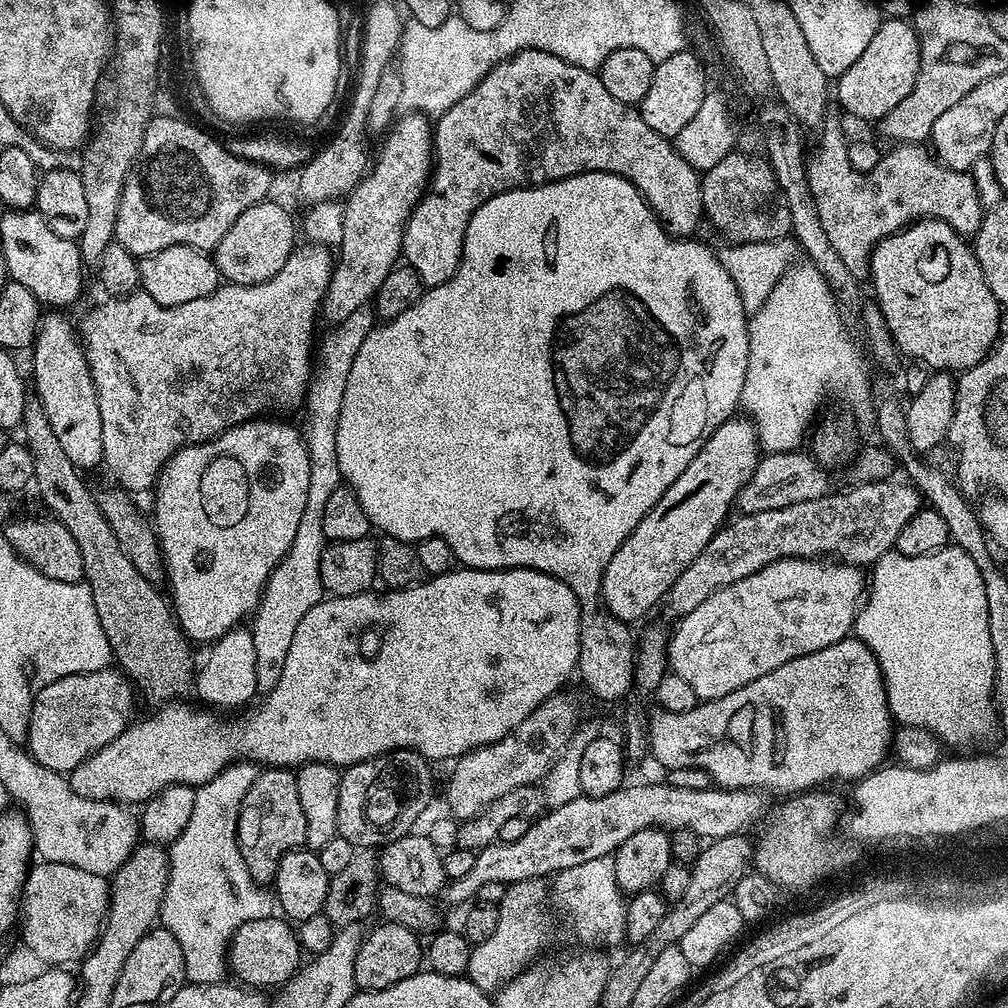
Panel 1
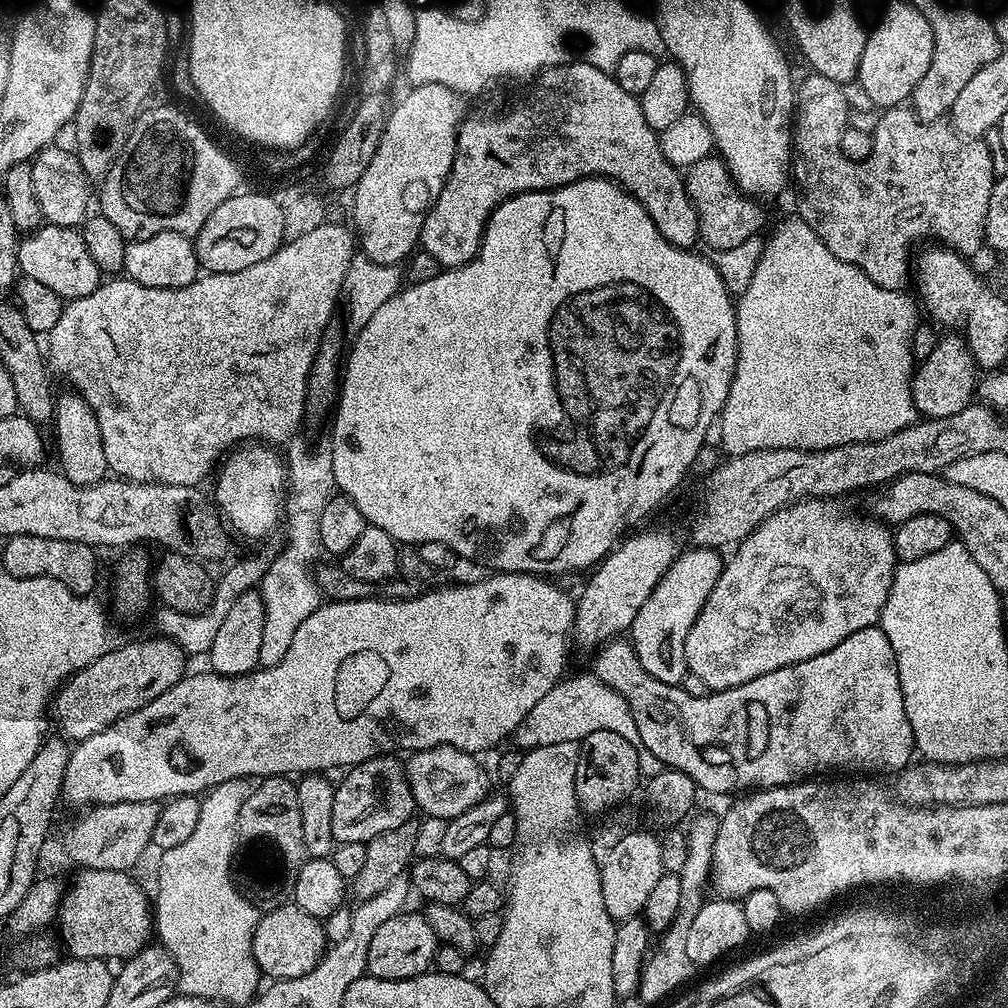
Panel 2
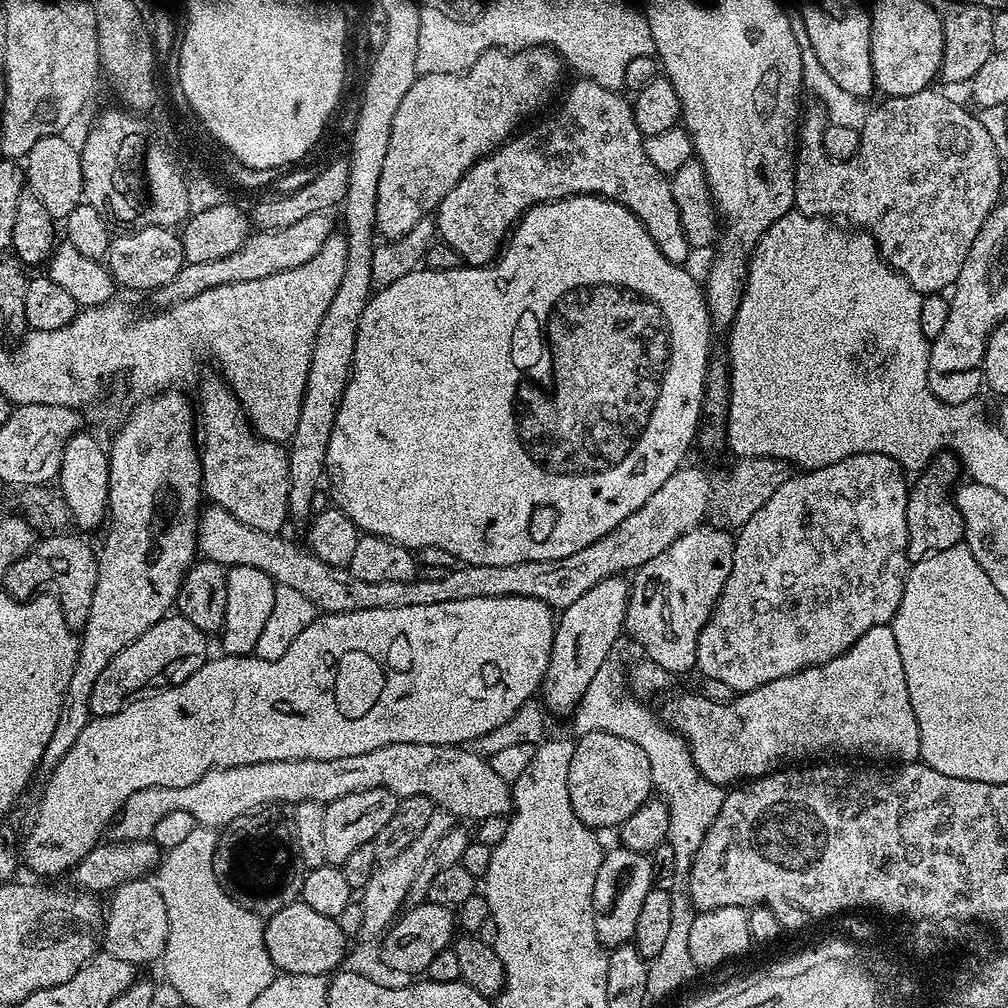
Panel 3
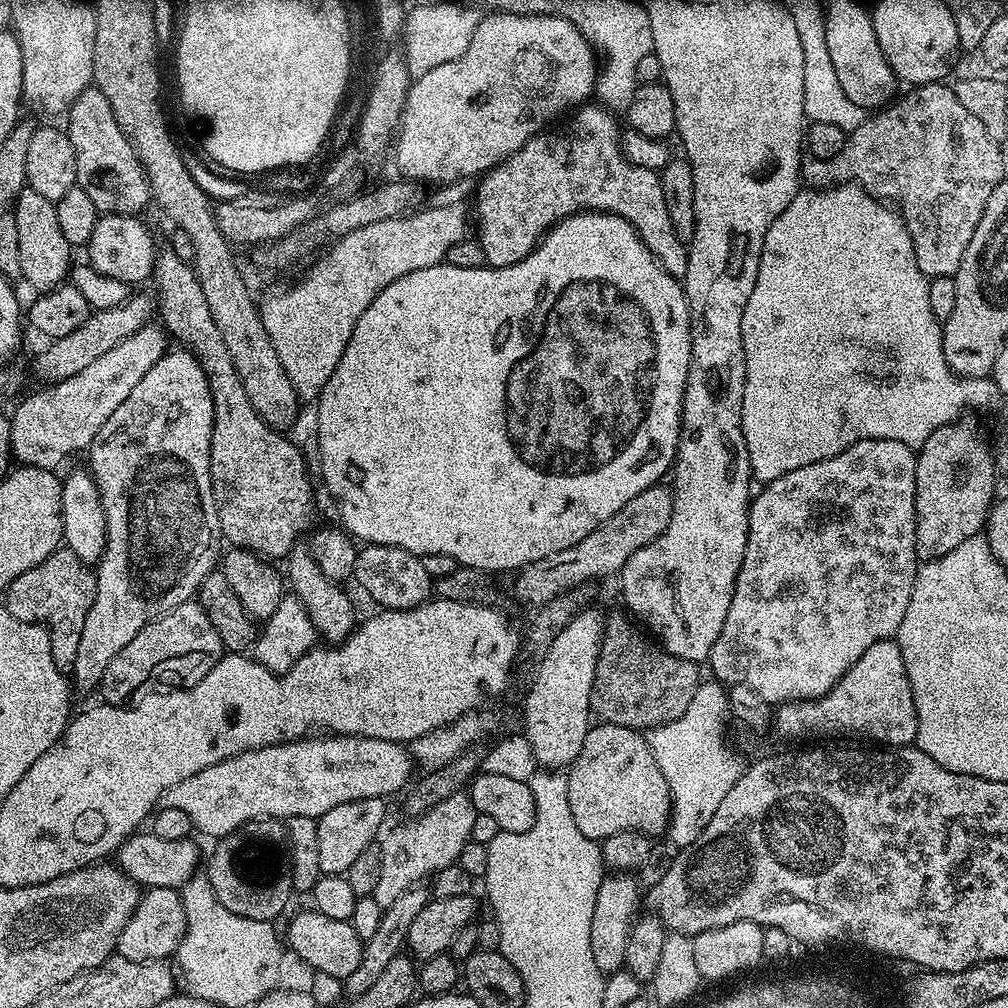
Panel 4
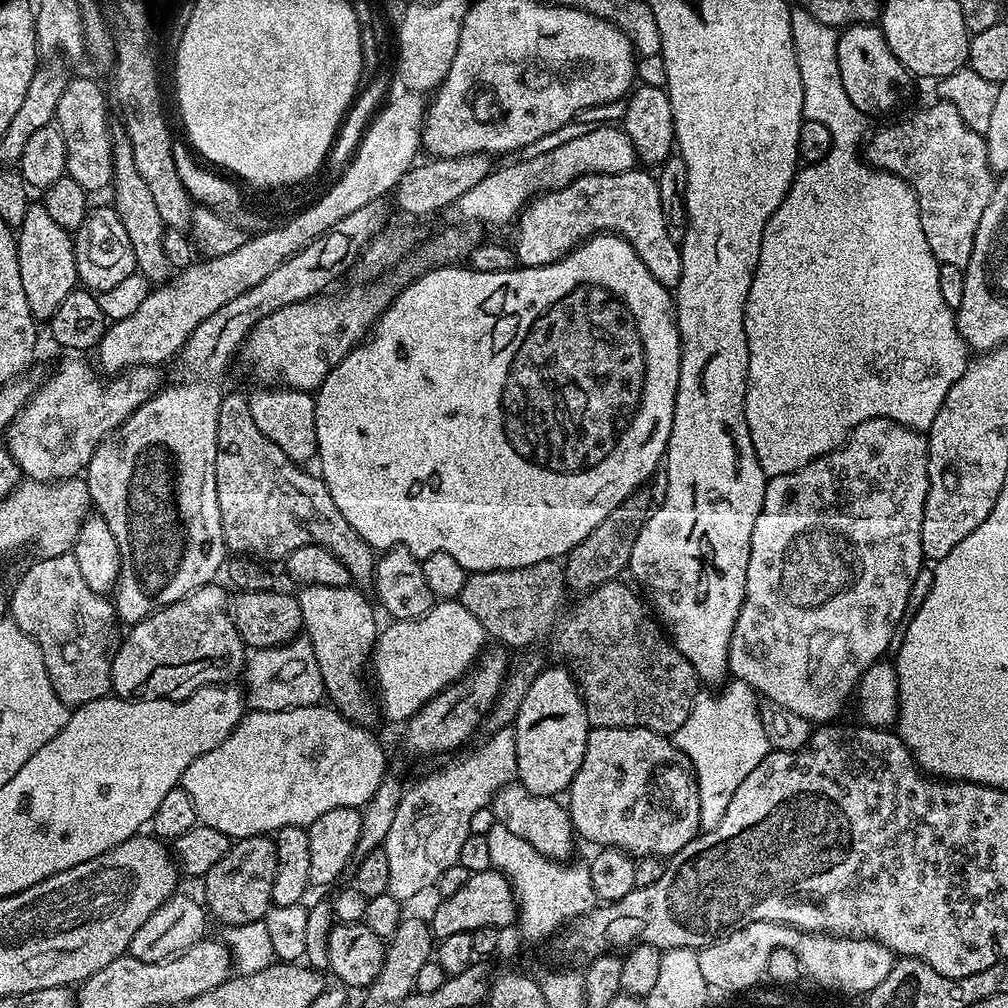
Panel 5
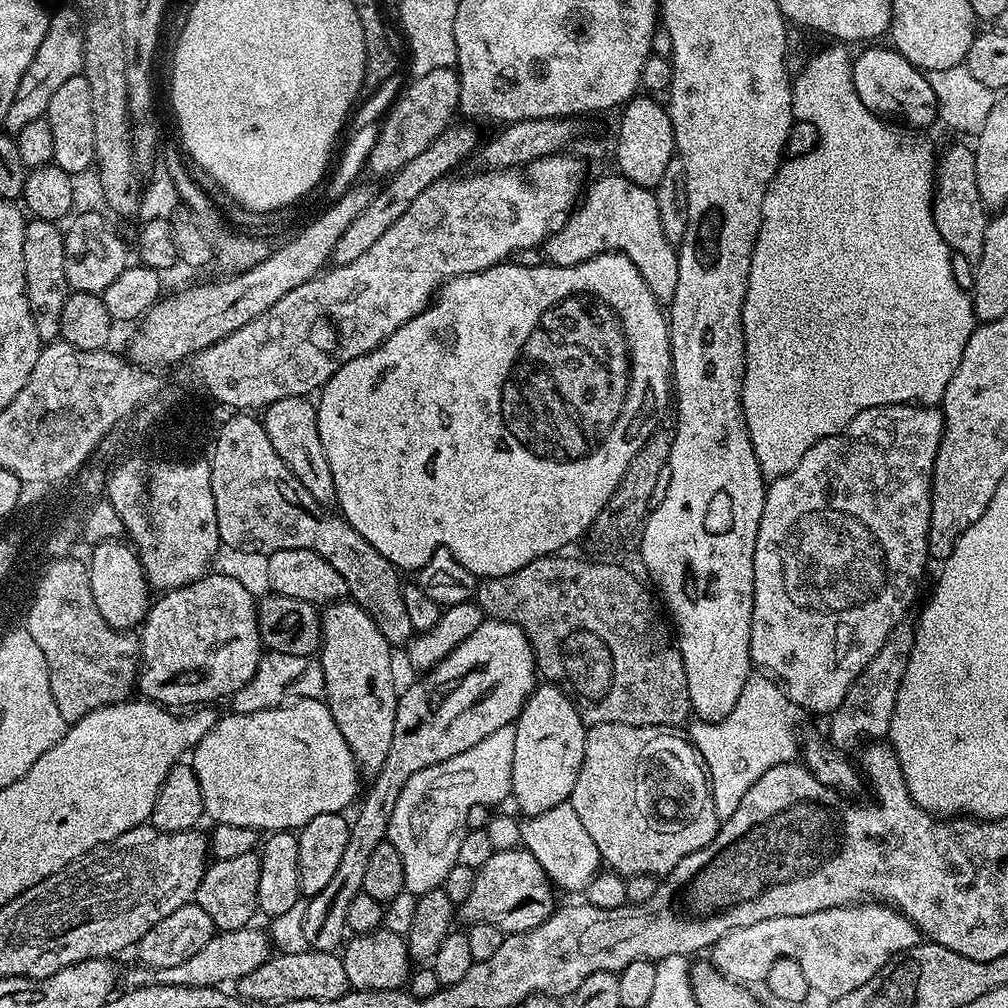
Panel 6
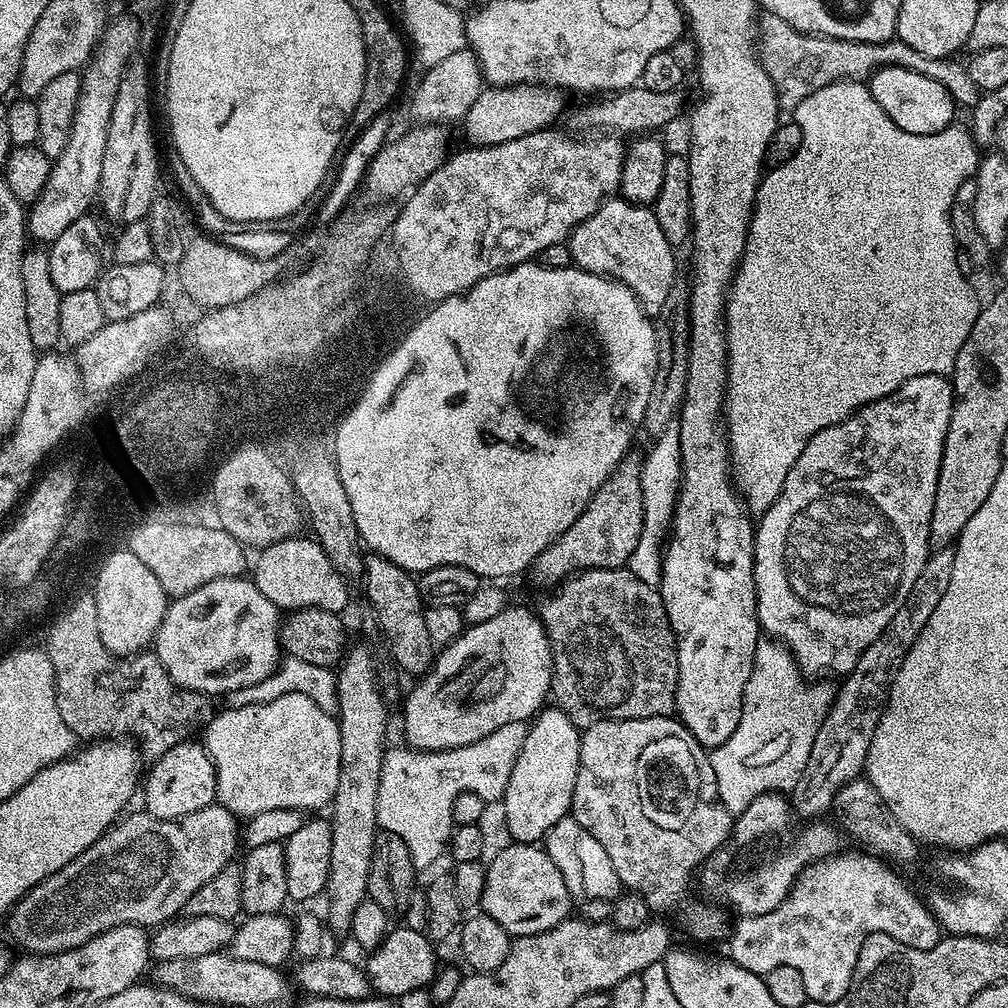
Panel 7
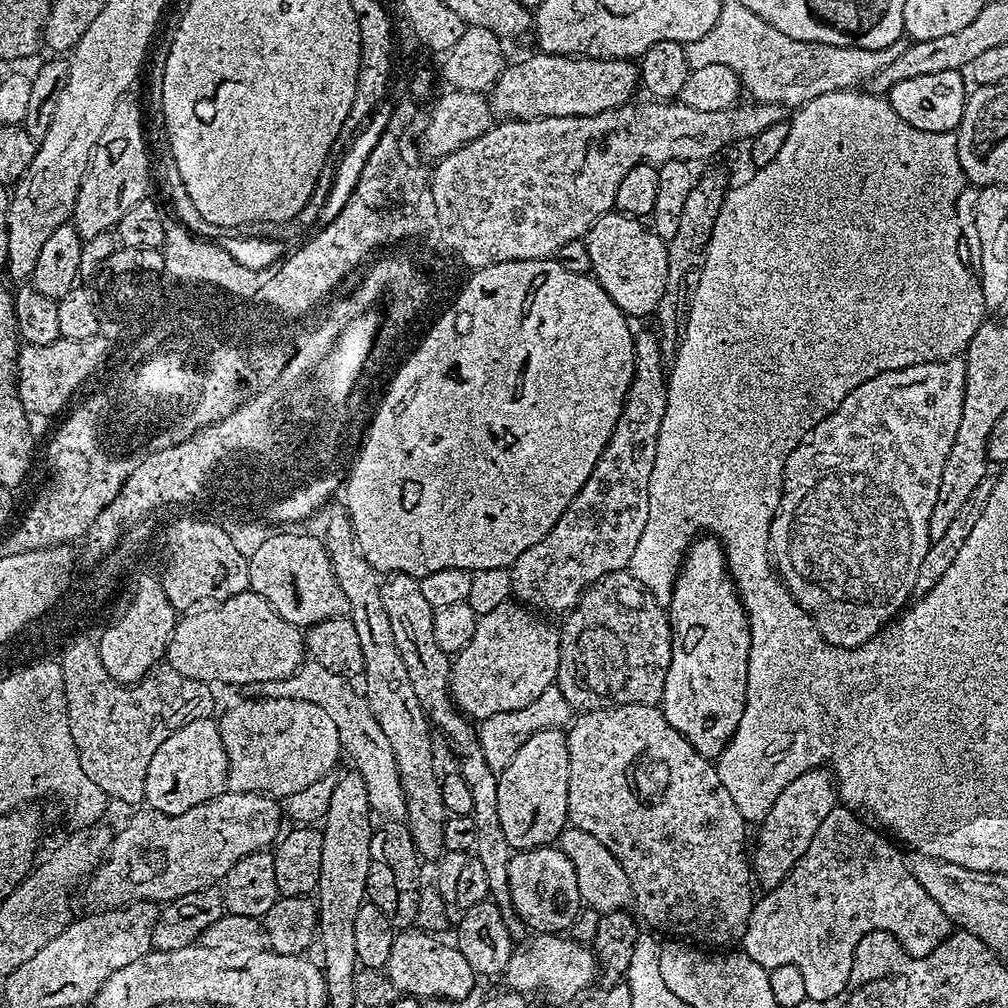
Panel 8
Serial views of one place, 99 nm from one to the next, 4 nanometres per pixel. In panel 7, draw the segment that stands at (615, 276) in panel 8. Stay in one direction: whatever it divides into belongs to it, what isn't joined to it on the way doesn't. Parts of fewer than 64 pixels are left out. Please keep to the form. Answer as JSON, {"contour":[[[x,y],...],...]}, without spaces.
{"contour":[[[609,198],[605,200],[603,206],[594,210],[594,214],[590,214],[590,218],[583,220],[573,230],[566,243],[575,267],[584,272],[621,280],[636,295],[647,316],[655,318],[660,315],[666,302],[666,294],[670,294],[670,286],[676,283],[678,273],[676,273],[676,256],[672,253],[675,252],[674,245],[666,242],[666,234],[662,234],[662,226],[658,226],[658,218],[651,207],[631,204],[629,200],[623,198]]]}

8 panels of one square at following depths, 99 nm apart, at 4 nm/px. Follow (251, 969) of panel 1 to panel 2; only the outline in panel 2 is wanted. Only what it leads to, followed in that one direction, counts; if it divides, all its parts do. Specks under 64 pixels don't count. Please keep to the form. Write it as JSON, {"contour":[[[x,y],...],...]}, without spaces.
{"contour":[[[289,902],[280,908],[269,908],[257,922],[257,928],[253,934],[254,962],[265,977],[276,982],[283,982],[290,978],[302,978],[302,974],[310,974],[314,966],[323,958],[326,951],[326,939],[324,925],[316,917],[306,914],[306,910],[296,907],[295,903]]]}

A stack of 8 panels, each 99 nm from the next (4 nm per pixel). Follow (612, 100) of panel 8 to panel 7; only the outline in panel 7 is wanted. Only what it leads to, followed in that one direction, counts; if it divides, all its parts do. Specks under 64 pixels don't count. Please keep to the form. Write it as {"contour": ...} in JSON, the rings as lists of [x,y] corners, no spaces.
{"contour":[[[506,84],[485,87],[474,98],[474,106],[466,110],[462,121],[464,136],[469,145],[485,148],[498,146],[502,142],[514,142],[526,134],[543,132],[549,129],[554,120],[559,121],[565,115],[565,93],[558,88],[542,84]]]}

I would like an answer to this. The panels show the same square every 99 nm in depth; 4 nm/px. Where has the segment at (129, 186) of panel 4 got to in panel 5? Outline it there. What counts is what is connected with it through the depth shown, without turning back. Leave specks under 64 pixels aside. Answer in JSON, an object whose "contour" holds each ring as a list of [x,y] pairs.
{"contour":[[[80,76],[69,79],[68,85],[62,90],[62,98],[58,98],[58,110],[54,121],[56,127],[62,130],[62,142],[66,142],[66,175],[78,186],[82,186],[85,192],[95,194],[103,188],[107,189],[112,183],[112,133],[108,128],[108,108],[110,112],[110,100],[104,92],[92,80]]]}

